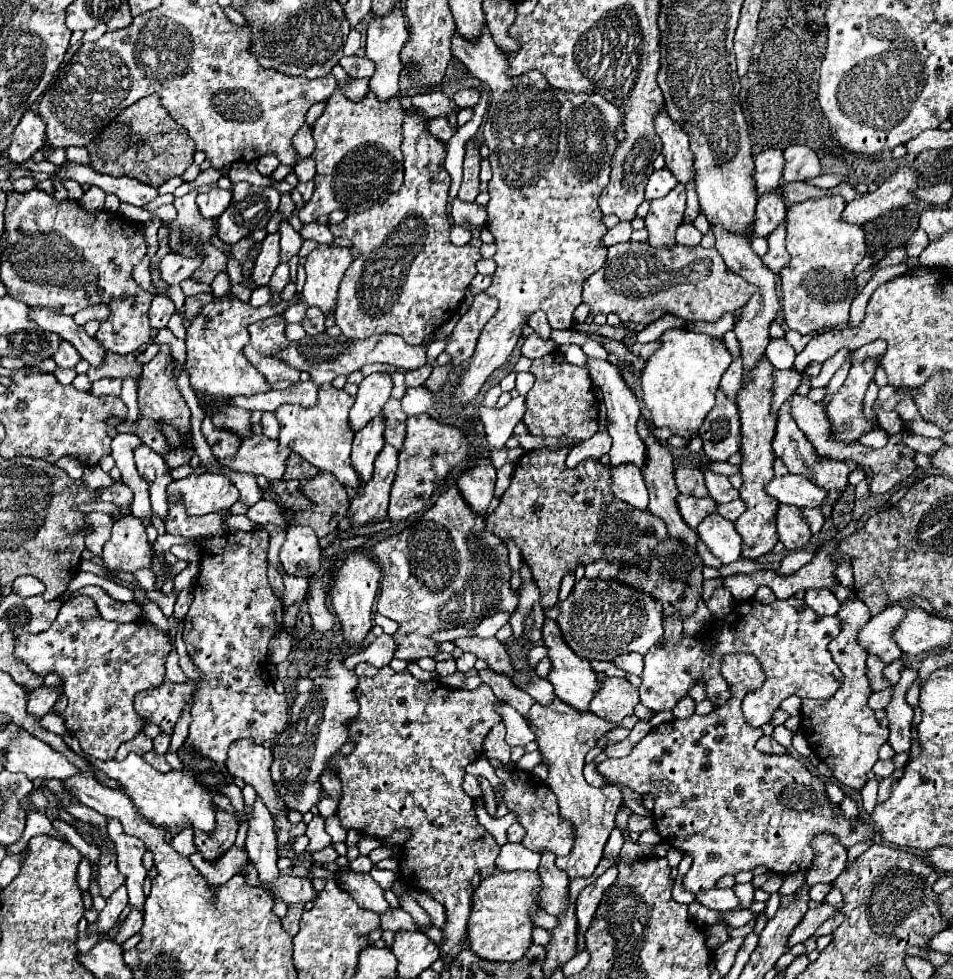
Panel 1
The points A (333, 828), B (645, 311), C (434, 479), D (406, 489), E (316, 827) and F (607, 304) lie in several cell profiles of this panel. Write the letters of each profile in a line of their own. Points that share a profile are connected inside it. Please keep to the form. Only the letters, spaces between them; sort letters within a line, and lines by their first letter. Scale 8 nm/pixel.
A
B F
C D
E

